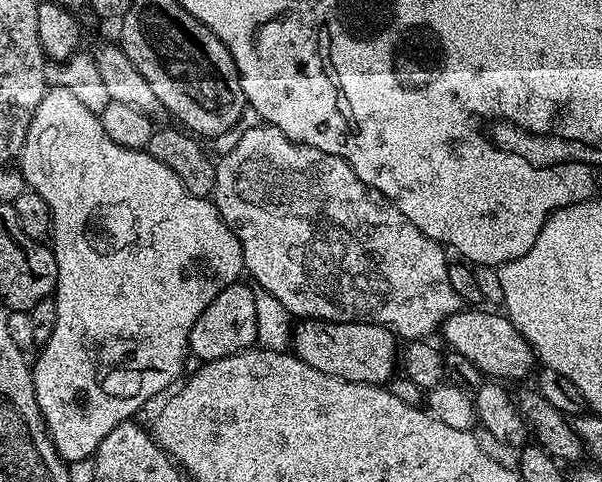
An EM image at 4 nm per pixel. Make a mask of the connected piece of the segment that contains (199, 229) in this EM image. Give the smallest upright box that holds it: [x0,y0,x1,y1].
[19,89,243,464]

